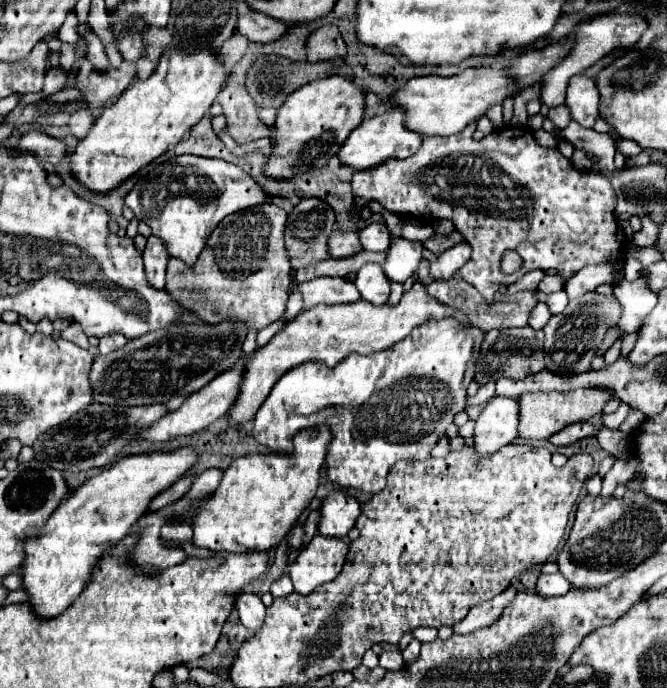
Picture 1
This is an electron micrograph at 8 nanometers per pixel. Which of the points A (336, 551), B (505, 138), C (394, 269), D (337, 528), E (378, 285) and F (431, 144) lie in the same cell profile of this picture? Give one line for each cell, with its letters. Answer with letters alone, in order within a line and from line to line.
A
B F
C
D
E

